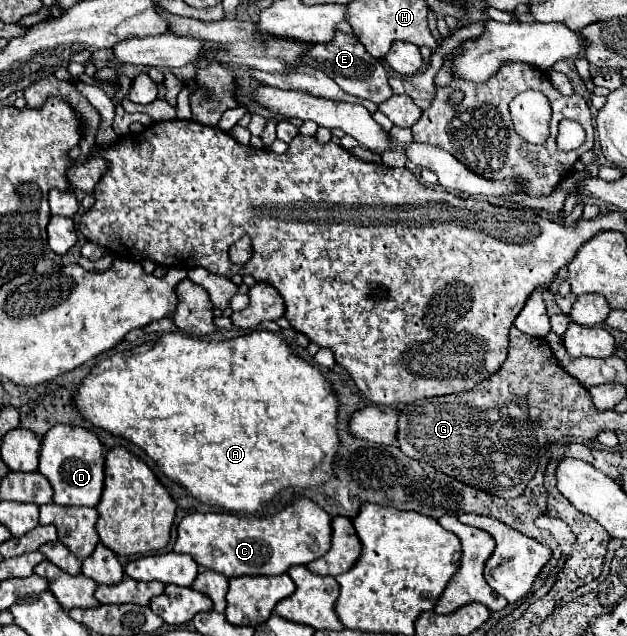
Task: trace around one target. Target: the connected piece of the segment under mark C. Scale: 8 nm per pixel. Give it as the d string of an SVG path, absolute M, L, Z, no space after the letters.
M292 496L288 506L276 514L254 516L254 514L230 514L230 512L210 512L210 514L188 514L178 524L178 536L174 552L190 554L198 566L220 572L228 578L266 574L284 574L290 566L308 564L320 558L332 540L330 516L306 496Z

